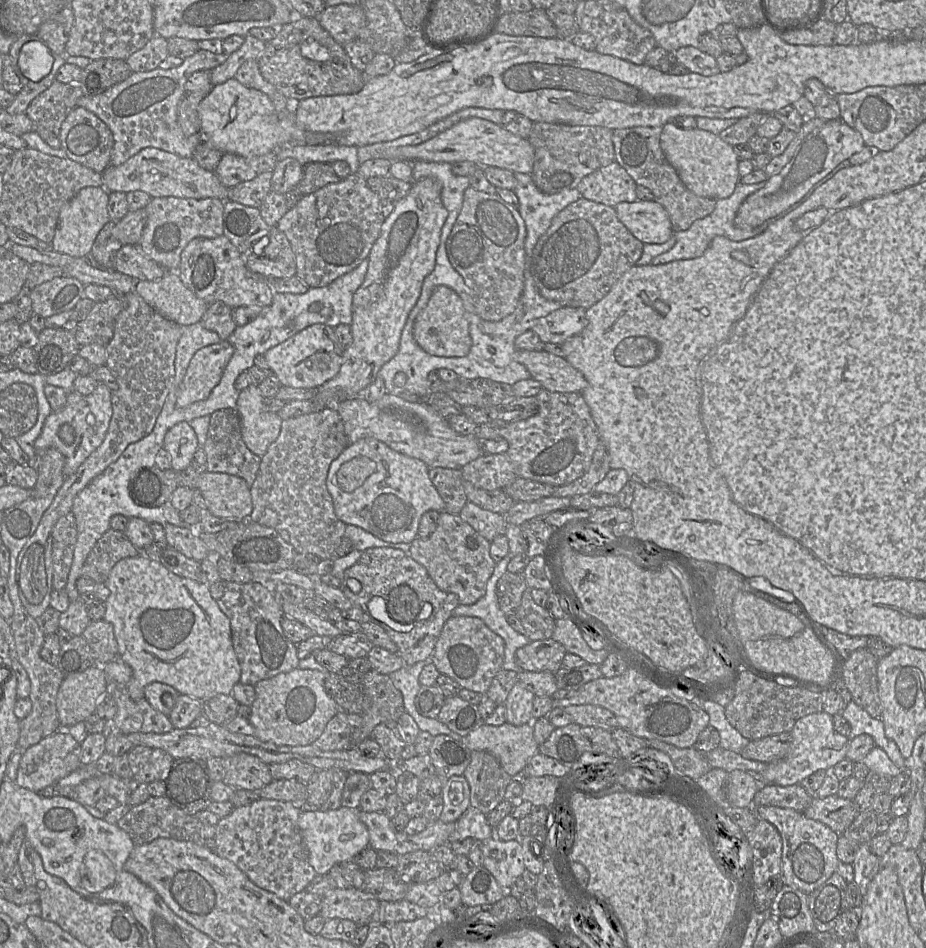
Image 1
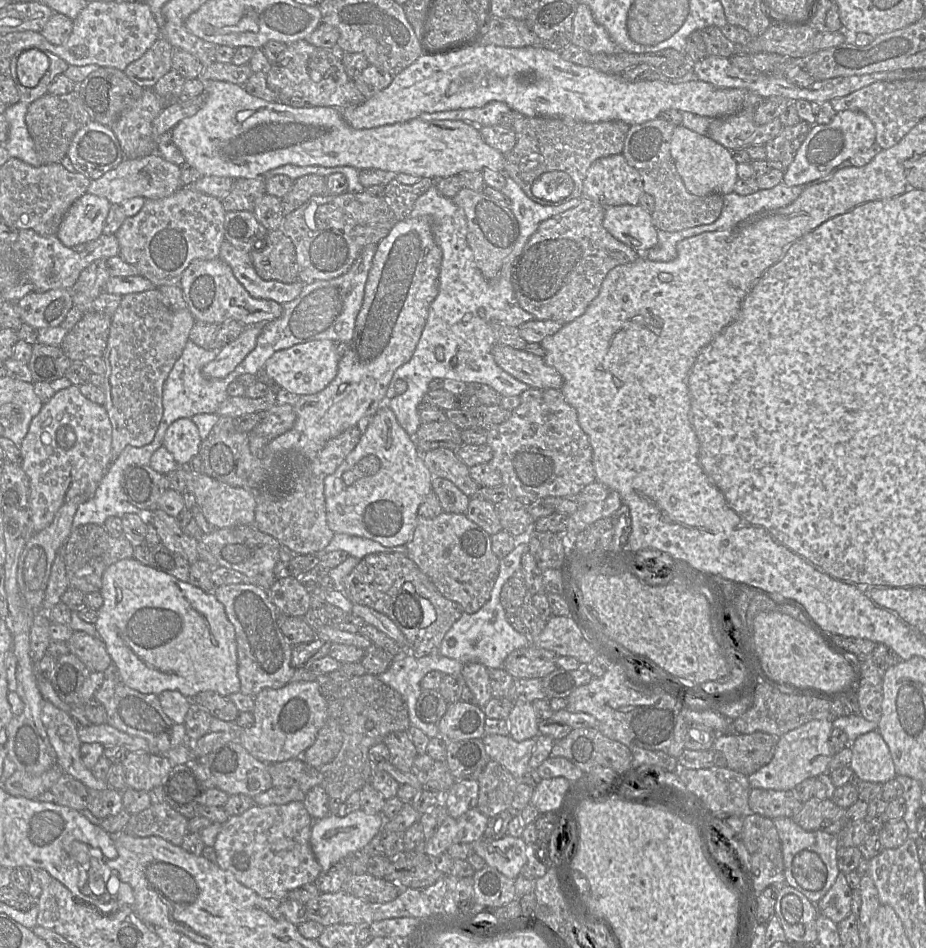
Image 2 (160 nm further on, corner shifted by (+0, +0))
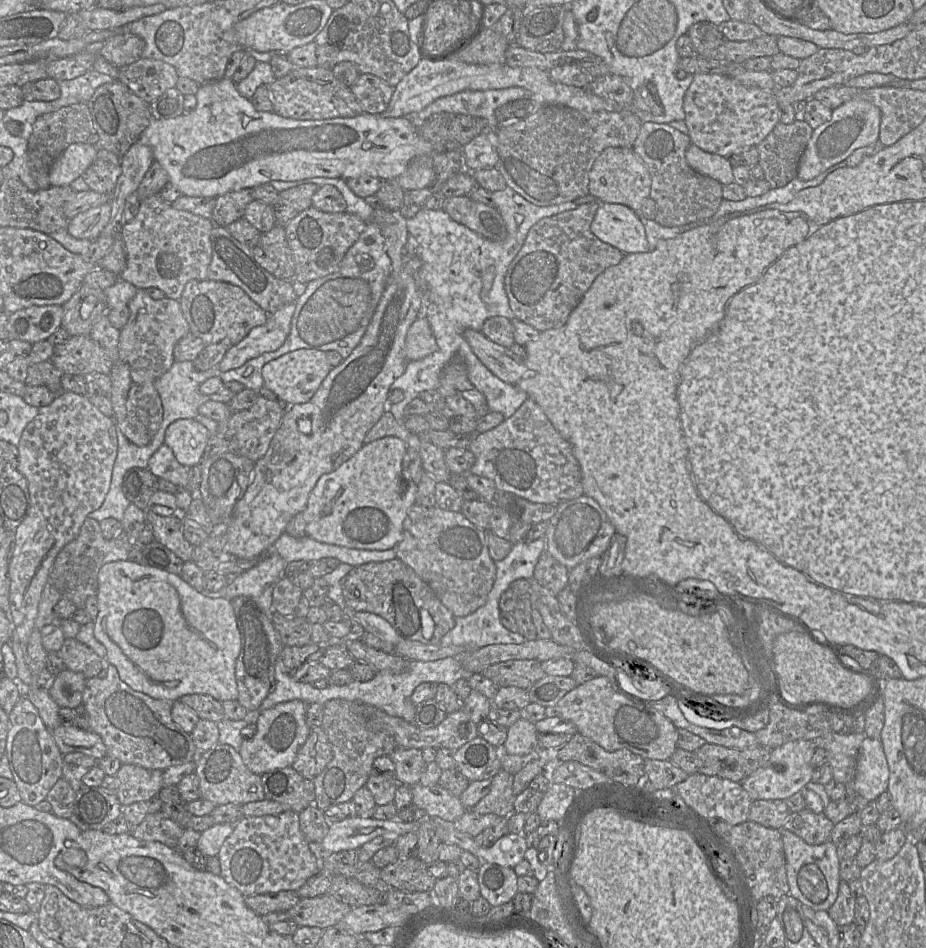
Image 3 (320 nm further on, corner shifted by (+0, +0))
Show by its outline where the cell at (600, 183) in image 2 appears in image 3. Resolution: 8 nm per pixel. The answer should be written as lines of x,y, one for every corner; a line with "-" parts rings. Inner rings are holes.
609,147
595,160
589,173
589,194
603,203
623,204
637,214
650,195
651,176
648,168
632,148

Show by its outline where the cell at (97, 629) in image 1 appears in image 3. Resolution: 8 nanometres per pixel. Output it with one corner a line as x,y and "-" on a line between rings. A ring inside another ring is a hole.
76,638
65,639
60,649
60,656
66,669
82,673
86,679
97,677
106,664
106,660

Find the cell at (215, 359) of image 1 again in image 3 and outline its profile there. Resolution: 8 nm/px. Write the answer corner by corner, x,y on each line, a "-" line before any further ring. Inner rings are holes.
291,302
269,315
264,325
253,328
239,343
225,354
219,368
221,372
237,369
250,359
279,349
291,330
296,304

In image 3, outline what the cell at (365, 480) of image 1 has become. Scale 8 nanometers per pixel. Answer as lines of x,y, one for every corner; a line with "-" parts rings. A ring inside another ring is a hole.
393,436
364,444
350,459
333,472
322,475
312,489
304,518
306,536
327,544
365,550
393,549
402,539
403,523
412,506
416,504
418,485
405,482
402,461
407,444

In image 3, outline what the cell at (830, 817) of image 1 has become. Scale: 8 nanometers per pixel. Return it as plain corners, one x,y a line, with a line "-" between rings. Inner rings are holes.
804,808
792,812
783,829
793,832
810,845
819,845
830,840
834,825
824,813
814,813

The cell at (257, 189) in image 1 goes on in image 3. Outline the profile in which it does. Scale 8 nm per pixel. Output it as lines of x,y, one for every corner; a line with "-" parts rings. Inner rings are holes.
252,189
228,192
216,198
212,212
214,224
223,227
244,217
246,206
252,201

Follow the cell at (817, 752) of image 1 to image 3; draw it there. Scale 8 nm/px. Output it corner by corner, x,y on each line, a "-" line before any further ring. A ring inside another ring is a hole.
794,740
771,749
768,762
741,781
742,787
752,800
785,800
812,781
814,768
811,758
816,748
816,742

